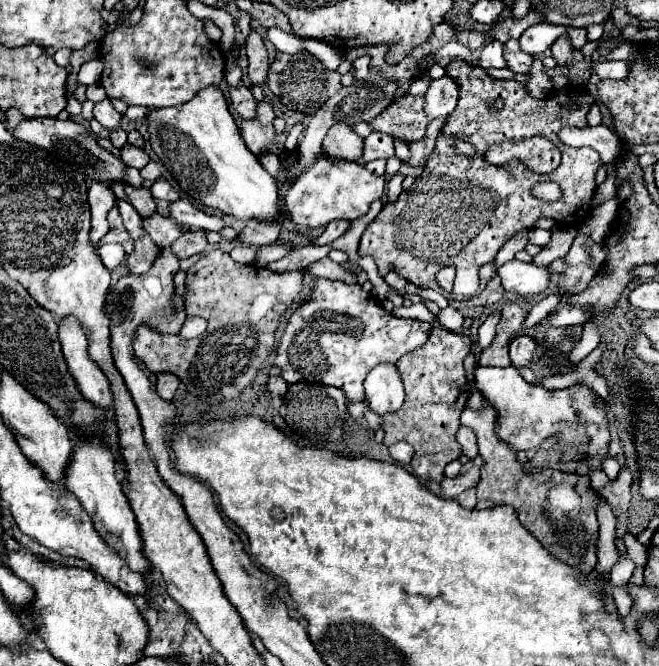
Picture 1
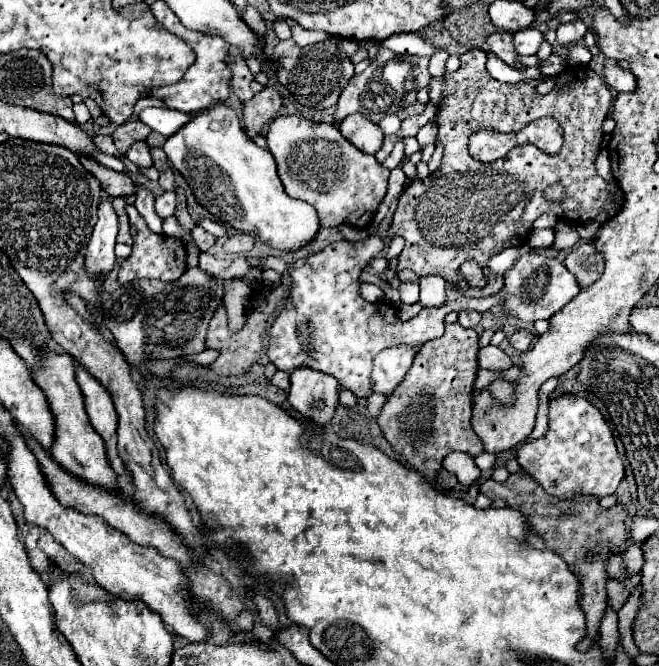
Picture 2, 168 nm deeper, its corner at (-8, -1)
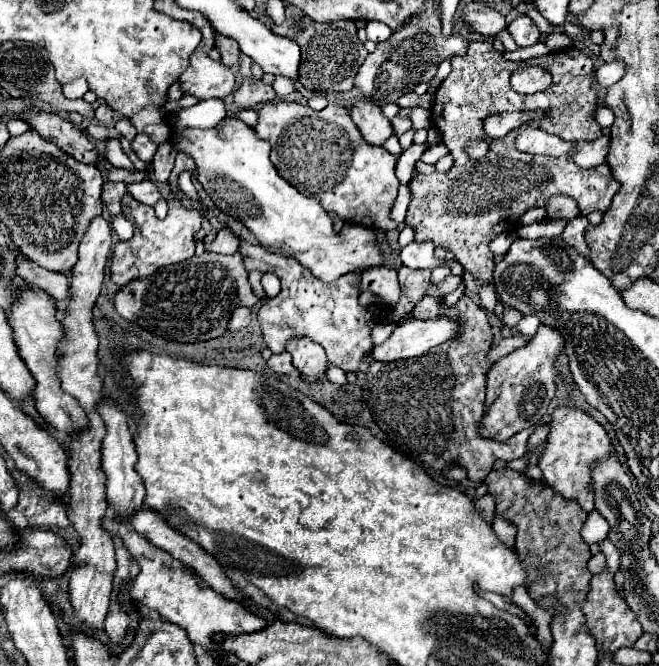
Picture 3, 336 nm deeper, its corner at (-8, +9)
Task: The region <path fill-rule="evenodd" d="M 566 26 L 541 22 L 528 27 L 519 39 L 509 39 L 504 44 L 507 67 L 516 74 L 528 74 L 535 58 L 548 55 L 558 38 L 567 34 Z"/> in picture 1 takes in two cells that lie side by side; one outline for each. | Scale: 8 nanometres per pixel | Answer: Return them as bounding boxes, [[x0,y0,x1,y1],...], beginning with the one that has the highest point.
[[519,23,567,58],[504,39,535,74]]

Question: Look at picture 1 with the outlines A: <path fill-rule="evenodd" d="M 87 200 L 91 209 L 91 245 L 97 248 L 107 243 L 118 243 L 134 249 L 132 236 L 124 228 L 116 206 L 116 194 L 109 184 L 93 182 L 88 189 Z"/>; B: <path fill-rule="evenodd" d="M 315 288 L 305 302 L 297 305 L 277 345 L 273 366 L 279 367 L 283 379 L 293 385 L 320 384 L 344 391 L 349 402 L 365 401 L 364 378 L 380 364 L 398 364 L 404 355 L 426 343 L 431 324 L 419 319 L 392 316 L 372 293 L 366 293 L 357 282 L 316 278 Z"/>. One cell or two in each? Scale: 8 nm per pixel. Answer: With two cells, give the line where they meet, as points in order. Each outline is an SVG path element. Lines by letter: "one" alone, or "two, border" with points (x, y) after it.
A: two, border (115, 204), (107, 213), (108, 230), (99, 240), (99, 245)
B: one

